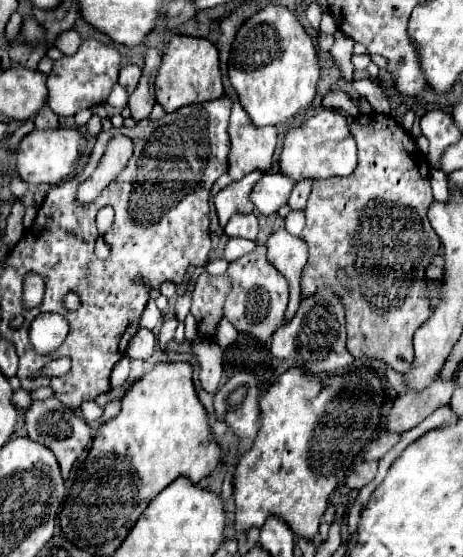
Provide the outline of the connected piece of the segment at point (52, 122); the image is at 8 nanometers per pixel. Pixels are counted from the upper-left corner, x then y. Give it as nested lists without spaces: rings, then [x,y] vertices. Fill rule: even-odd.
[[[43,106],[35,116],[35,128],[57,128],[57,126],[59,118],[55,116],[55,112],[49,106]]]

